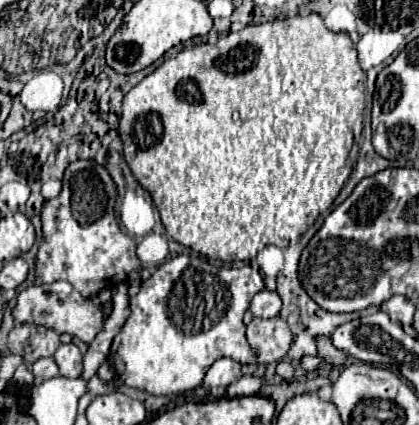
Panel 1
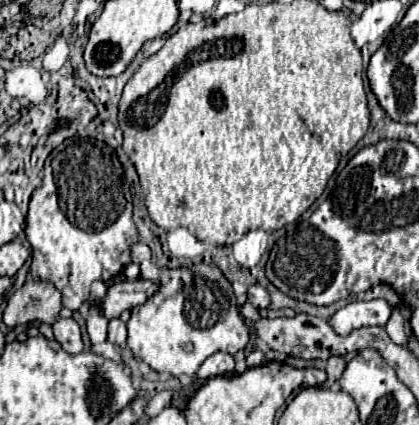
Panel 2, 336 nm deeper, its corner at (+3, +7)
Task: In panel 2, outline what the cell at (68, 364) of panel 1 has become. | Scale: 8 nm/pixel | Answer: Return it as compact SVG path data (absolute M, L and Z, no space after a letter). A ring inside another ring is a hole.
M59 318L57 324L53 324L55 340L61 344L61 348L69 354L79 354L83 352L83 340L81 340L81 330L79 324L73 318Z

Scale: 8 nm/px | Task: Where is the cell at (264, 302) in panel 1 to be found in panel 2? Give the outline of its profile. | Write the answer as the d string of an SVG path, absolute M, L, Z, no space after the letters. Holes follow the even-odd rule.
M261 284L249 286L247 296L249 296L249 302L251 302L255 308L259 308L259 310L265 310L265 308L271 304L271 296L269 296L269 292L267 292Z

